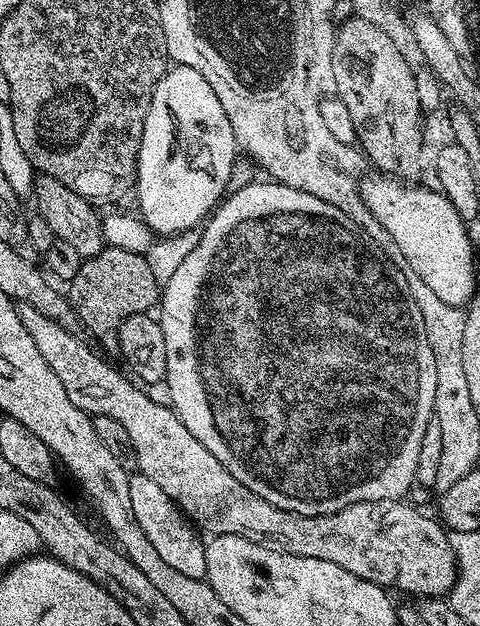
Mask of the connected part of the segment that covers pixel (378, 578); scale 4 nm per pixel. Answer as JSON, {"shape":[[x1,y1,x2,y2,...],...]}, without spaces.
{"shape":[[21,306,19,313,22,325,26,325,26,333,30,333,34,345,38,345,38,353,42,353,46,365,50,365,58,381,62,381,66,397,70,397,70,401,74,401,74,405,78,405,78,409,87,415,114,417,114,421,119,421,134,444,138,471,150,477,167,497,172,498,201,532,208,531,209,536,237,535,255,543,267,543,298,557,334,561,334,565,342,565,342,569,393,592,405,591,408,595,419,597,444,597,451,591,456,580,456,558,449,532,433,516,432,520,430,516,424,515,428,513,421,508,407,501,389,501,381,504,355,503,325,515,299,515,278,509,237,481,222,465,222,461,218,461,218,457,214,457,214,453,210,453,210,449,206,449,206,445,202,445,202,441,198,441,198,437,194,437,186,425,182,425,171,406,163,407,152,401,143,386,133,382,123,370,115,371,98,352,91,351,74,335,76,333,73,330,58,325,58,321,46,317,46,313,38,313,38,309,33,307]]}

